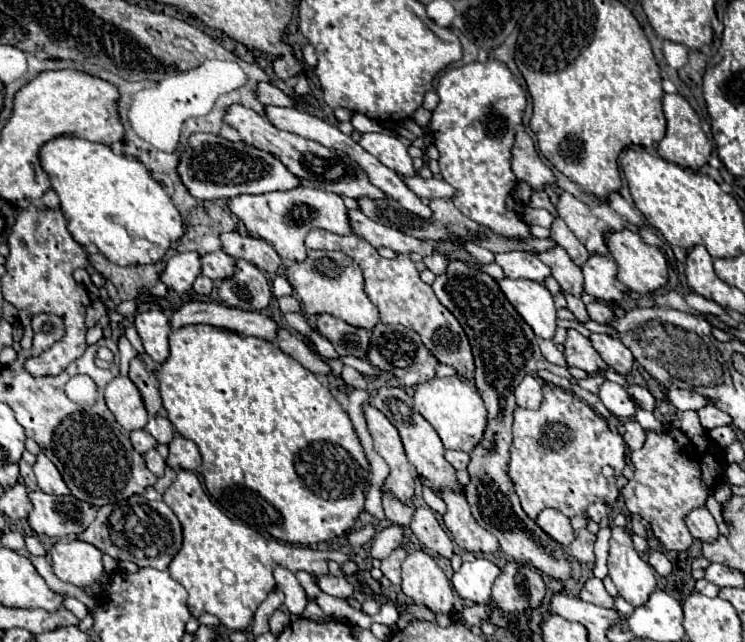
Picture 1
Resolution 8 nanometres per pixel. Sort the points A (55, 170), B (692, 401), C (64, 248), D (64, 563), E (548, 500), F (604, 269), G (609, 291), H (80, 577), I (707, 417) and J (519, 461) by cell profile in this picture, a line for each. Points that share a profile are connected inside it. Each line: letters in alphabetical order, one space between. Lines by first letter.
A
B
C
D H
E J
F G
I

